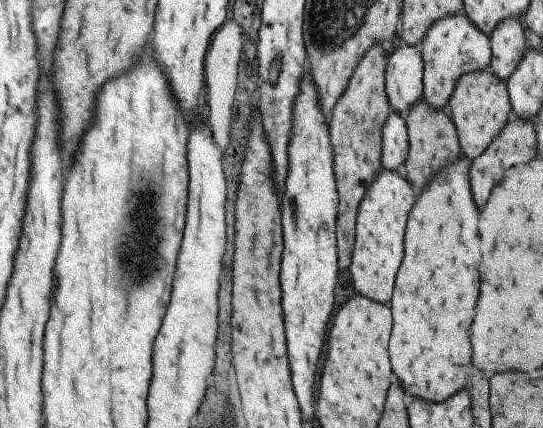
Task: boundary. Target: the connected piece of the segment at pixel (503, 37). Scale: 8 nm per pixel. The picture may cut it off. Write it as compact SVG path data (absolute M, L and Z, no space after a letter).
M503 19L488 36L490 73L505 82L525 54L525 37L517 19Z

